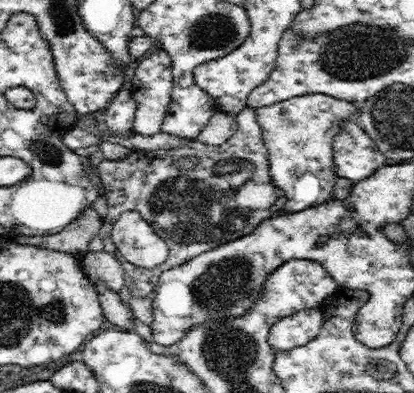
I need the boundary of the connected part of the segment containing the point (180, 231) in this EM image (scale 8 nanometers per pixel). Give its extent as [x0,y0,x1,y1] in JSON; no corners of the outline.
[97,107,283,299]

